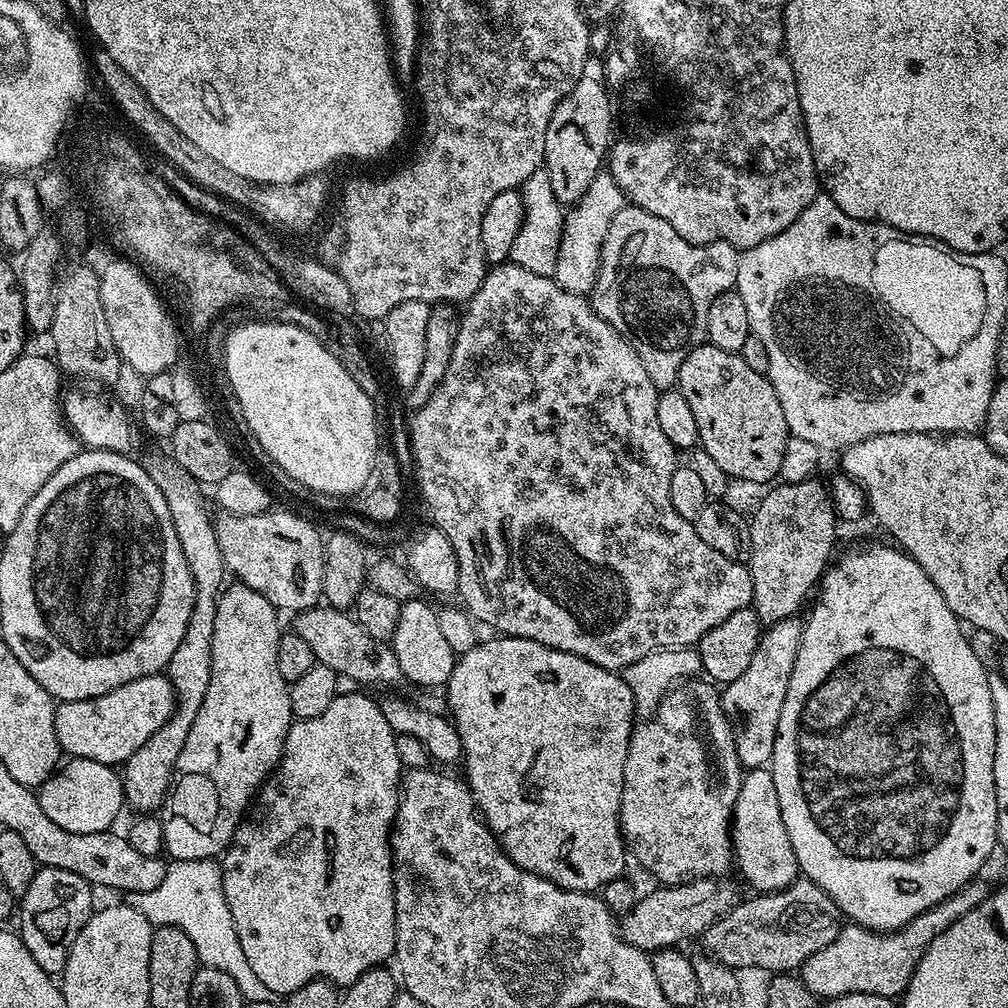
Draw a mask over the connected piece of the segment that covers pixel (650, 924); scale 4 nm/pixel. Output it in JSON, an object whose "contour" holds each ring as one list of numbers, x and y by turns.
{"contour":[[709,878,706,880,690,880,687,884,674,884,671,886,657,887,657,892,652,892,649,896,641,895,628,912,622,916,622,935,630,946,638,946,646,953,660,951,661,948,674,948,683,945,683,940,688,940,691,936,699,937,714,922,718,922,728,911,740,903,742,893,741,885,735,884,732,878]]}

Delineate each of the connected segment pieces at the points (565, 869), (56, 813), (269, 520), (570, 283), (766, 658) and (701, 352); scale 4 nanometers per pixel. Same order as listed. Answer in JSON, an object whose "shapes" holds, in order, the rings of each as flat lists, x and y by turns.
{"shapes":[[[503,634,497,635,497,640,481,639,475,646,474,650,463,653,457,659,454,670,450,674,446,691,448,691,448,708,450,719,455,724,460,741,462,742,462,750,464,751,462,757,462,765,464,764,463,779,468,785,468,789,472,791,472,801,476,803,477,809,488,829,496,836,496,841,504,847,504,853,510,859,522,866,522,870,538,874,542,878,546,878,550,882,554,882,559,888,566,890,574,890,575,892,590,892,593,894,599,893,610,882,621,879,625,875,624,872,624,856,626,860,626,845,624,843,624,835,620,833,620,803,622,802,622,786,624,785,624,771,626,770,626,754,628,753,628,743,632,737,632,730,634,727,634,717,636,716,636,703,634,702,634,694,630,690,630,686,626,686,623,675,620,672,611,672,608,668,598,666,594,662,590,662,586,658,582,658,578,654,570,654,562,650,554,650,550,646,542,646,542,642,534,642,530,638,518,638,517,636,505,636]],[[69,759,61,763,44,784,38,788,38,799,46,818,70,830,74,834,83,832,107,833,108,827,120,816,120,807,125,807,124,781,121,773,111,764,93,760]],[[259,512,249,516,230,516,220,514,215,517,218,546,222,549,225,569,232,572,239,583,258,590,277,610,288,611,288,614,304,612,307,608,317,607,324,595,324,573,321,571,320,544,316,533,308,525,311,519,295,516,292,512]],[[602,170,590,182,590,190,582,194,582,198,564,217,562,242,558,246,558,266,554,279,560,286,579,296,588,296,596,284,600,269,602,242,606,238,606,230,610,230,610,222,614,222,614,214,626,206,626,197,618,182,614,182,608,170]],[[796,618,769,625,760,637,758,650,754,650,754,658,750,658,750,666,734,682,723,685,720,701,732,723,737,756,745,769,765,767,772,759,778,718,782,718,782,702,786,702,794,658,798,658,801,631,801,621]],[[705,342,688,353,676,384,694,413,694,422,698,422,699,447,704,447,705,454,726,475,764,485,779,477,790,429,786,414,782,414,782,402,778,402,778,394,765,373,750,370,739,352,720,350]]]}

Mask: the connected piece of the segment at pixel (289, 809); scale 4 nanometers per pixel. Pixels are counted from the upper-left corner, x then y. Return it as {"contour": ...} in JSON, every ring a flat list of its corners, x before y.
{"contour":[[341,691,330,702,330,710,318,714,318,718,293,719,286,734,284,753,275,772,264,781,249,807,246,818,240,821,228,849,222,853,222,890,226,894,226,906,230,906,230,918,234,918,234,930,238,930,238,942,242,942,242,954,250,962,250,970,258,977,265,993,277,992,280,998,306,986,311,980,328,980,337,986,354,983,366,970,379,968,384,959,396,950,396,911,394,910,394,874,392,873,392,826,396,823,396,811,400,805,402,765,395,746,396,731,386,722,379,703,360,692]]}

